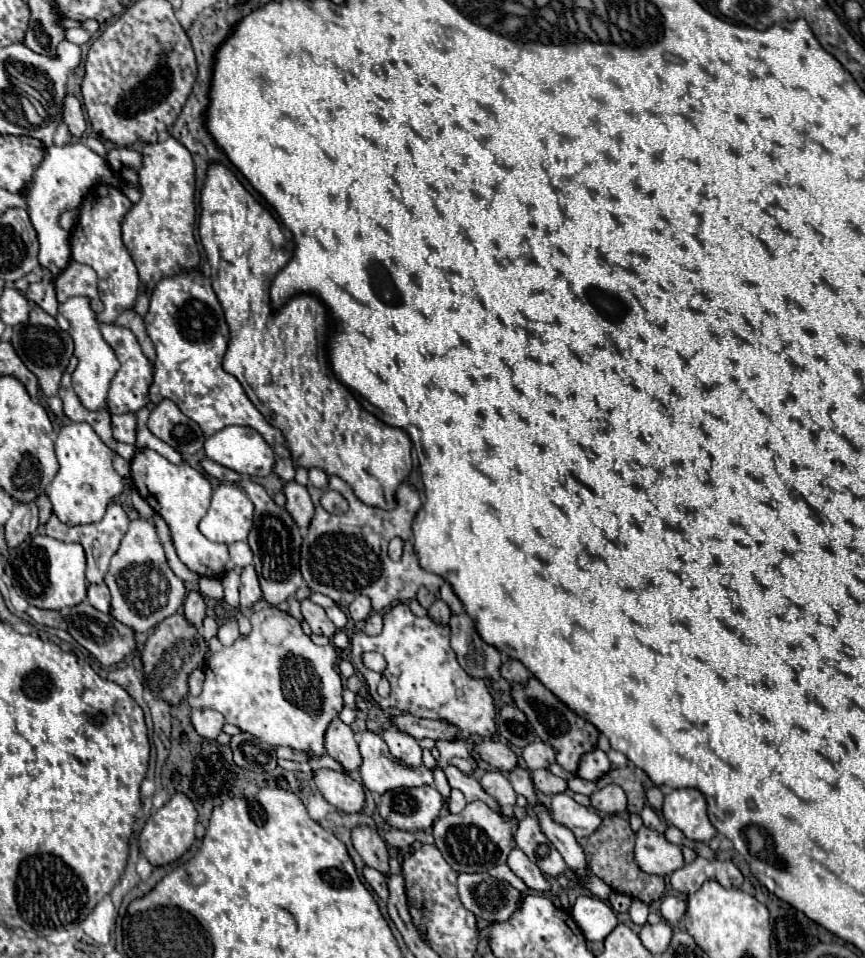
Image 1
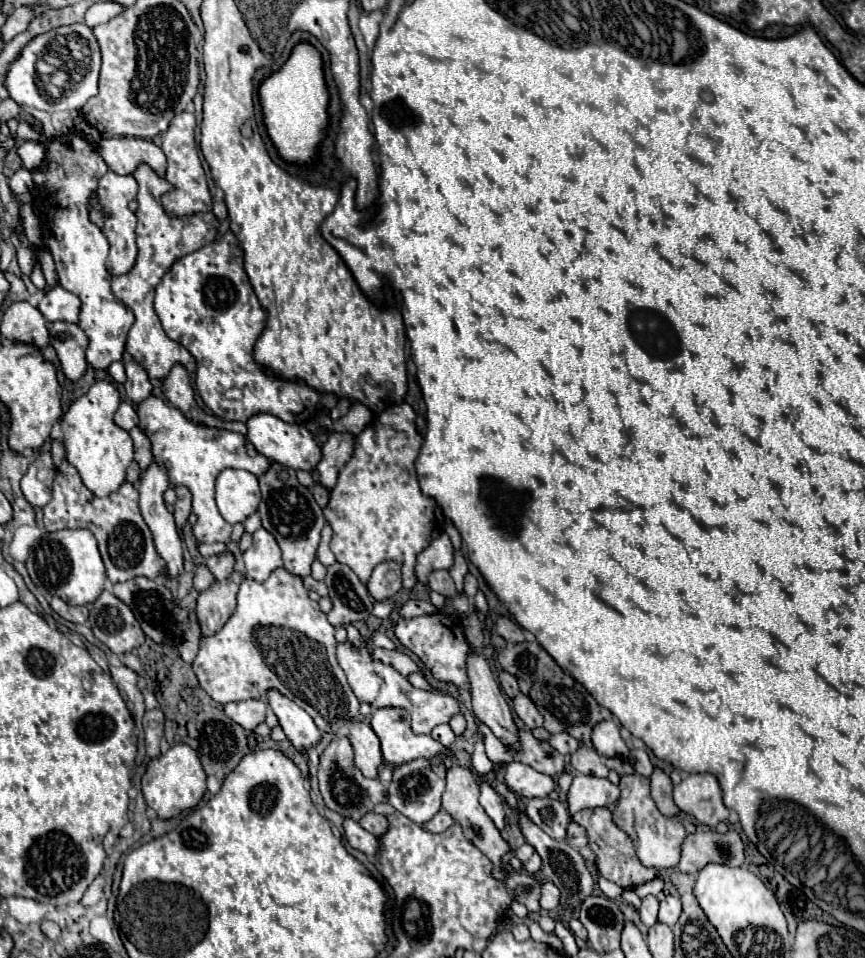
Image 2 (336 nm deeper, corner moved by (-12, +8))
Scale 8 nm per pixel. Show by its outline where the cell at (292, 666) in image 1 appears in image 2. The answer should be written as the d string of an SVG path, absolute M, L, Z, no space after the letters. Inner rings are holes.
M275 569L263 583L253 579L245 579L241 583L233 615L221 631L213 637L201 639L199 653L193 661L193 671L205 693L221 705L245 699L267 699L267 689L279 689L279 693L305 709L323 733L335 733L345 723L359 717L359 701L337 663L335 645L335 629L327 621L327 615L321 611L319 603L309 599L301 577L291 575L285 569Z

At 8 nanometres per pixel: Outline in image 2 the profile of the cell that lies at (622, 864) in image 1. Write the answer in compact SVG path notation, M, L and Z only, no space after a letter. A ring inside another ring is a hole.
M603 807L603 809L583 809L573 815L573 821L581 827L585 827L587 837L589 837L589 849L595 853L595 875L605 877L613 883L617 883L623 889L635 889L647 881L653 881L659 877L659 869L651 869L641 865L641 861L635 855L633 839L615 825L613 813Z

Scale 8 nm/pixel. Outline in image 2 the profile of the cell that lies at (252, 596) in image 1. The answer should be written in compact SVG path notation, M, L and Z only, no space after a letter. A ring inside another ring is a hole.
M265 529L253 533L253 545L243 553L247 577L253 581L265 581L277 567L283 565L277 541Z

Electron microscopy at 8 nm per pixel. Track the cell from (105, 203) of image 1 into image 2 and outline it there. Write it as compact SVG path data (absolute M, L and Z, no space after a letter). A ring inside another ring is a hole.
M111 169L99 179L99 187L97 187L97 203L91 207L89 217L95 225L99 225L99 229L103 229L111 251L109 251L109 259L107 259L107 269L111 275L125 275L133 269L135 259L137 259L137 235L135 235L135 225L137 225L137 217L135 213L129 209L129 201L135 199L137 195L137 181L131 175L119 175L119 173L111 173Z

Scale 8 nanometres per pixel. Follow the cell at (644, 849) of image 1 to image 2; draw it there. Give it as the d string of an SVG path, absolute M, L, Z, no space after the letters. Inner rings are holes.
M633 773L633 775L623 775L621 783L621 797L617 803L615 813L631 813L633 819L629 823L625 823L625 831L631 831L631 835L635 837L635 851L639 861L645 867L655 867L655 869L665 869L665 867L677 867L679 863L679 853L681 853L681 845L687 837L685 829L683 829L683 821L681 819L667 819L659 813L653 797L651 797L651 785L649 779Z

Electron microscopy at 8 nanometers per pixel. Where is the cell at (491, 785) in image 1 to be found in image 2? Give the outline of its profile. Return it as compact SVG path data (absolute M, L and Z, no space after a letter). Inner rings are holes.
M519 759L505 763L505 785L523 799L547 797L547 793L551 793L555 787L549 775L543 775L533 767L523 765Z

